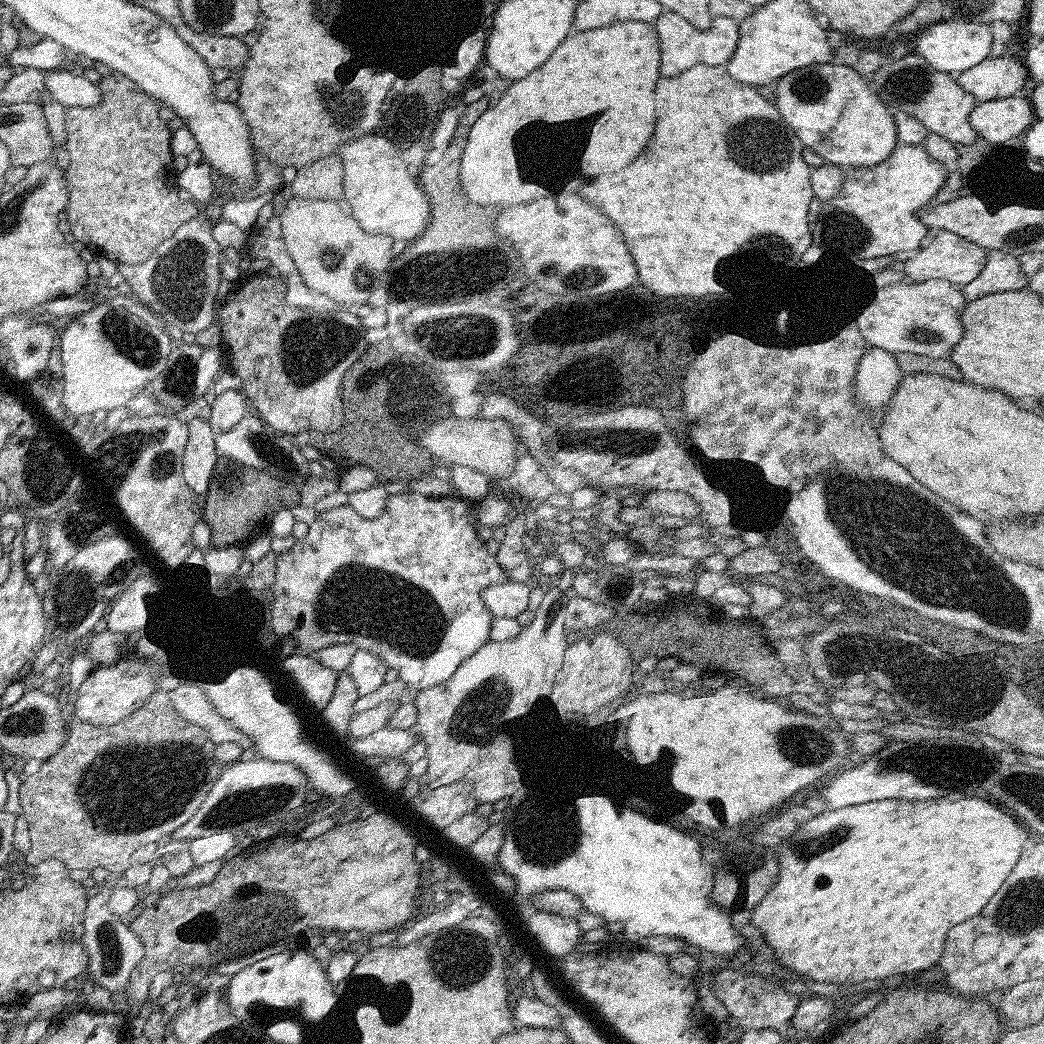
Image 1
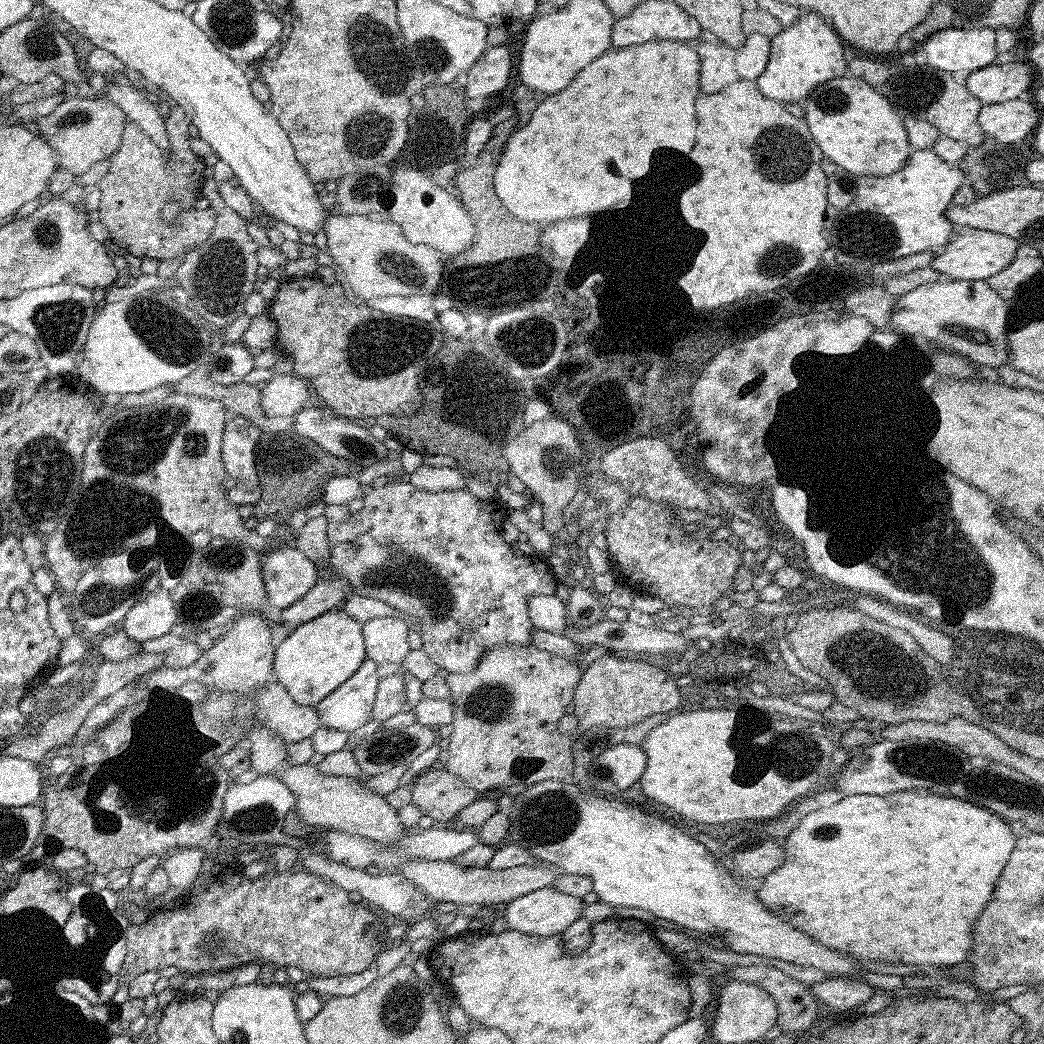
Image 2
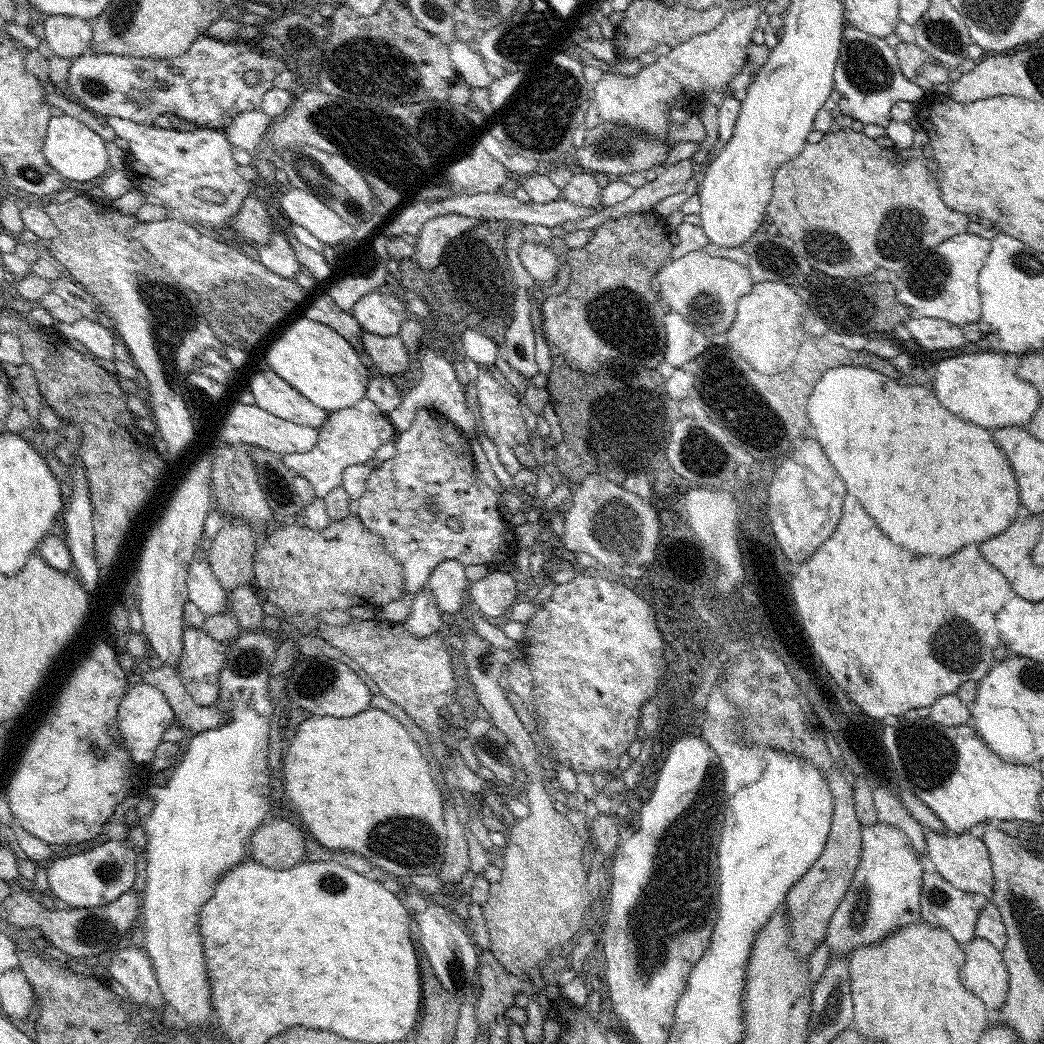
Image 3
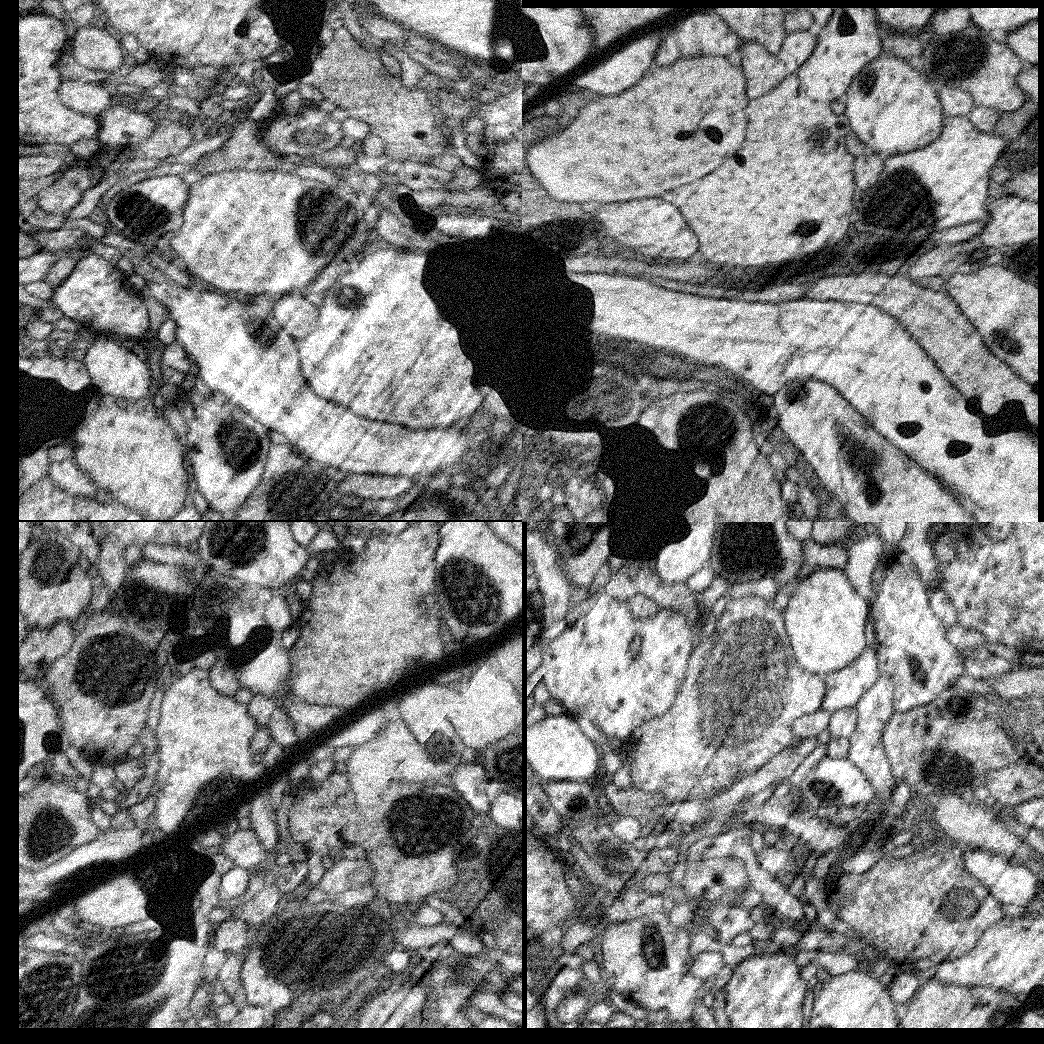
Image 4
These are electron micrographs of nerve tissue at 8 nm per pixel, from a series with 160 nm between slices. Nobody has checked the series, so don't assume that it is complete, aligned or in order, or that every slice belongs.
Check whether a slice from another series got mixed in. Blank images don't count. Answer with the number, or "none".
none

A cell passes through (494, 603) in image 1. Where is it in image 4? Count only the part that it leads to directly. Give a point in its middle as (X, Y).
(91, 99)

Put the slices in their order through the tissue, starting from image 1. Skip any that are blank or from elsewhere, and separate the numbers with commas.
1, 2, 3, 4

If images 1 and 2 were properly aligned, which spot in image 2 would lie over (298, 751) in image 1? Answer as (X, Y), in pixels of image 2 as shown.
(275, 764)

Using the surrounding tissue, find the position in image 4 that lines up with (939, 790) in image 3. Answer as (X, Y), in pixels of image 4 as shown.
(926, 208)

